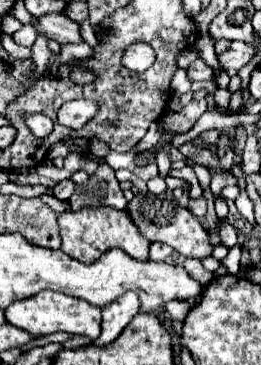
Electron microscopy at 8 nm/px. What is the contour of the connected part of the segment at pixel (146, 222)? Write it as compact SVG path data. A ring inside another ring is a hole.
M172 190L162 192L160 196L156 194L146 194L146 192L136 192L134 198L128 202L126 212L130 216L130 220L138 226L140 234L144 238L148 238L150 242L162 242L172 246L176 252L180 252L186 258L206 258L212 252L212 246L208 242L208 232L206 228L200 224L200 220L186 208L182 208L178 204L178 200L172 196Z

